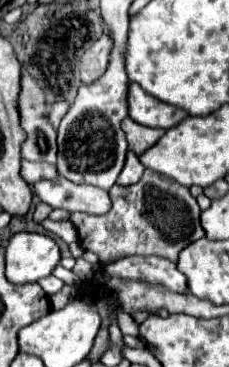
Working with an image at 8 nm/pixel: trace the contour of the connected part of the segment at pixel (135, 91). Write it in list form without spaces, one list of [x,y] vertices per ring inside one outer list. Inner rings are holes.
[[[136,82],[128,84],[126,102],[128,102],[128,116],[134,122],[138,122],[142,126],[150,126],[150,128],[168,130],[188,116],[182,108],[174,108],[166,102],[156,100],[154,96],[146,94]]]

